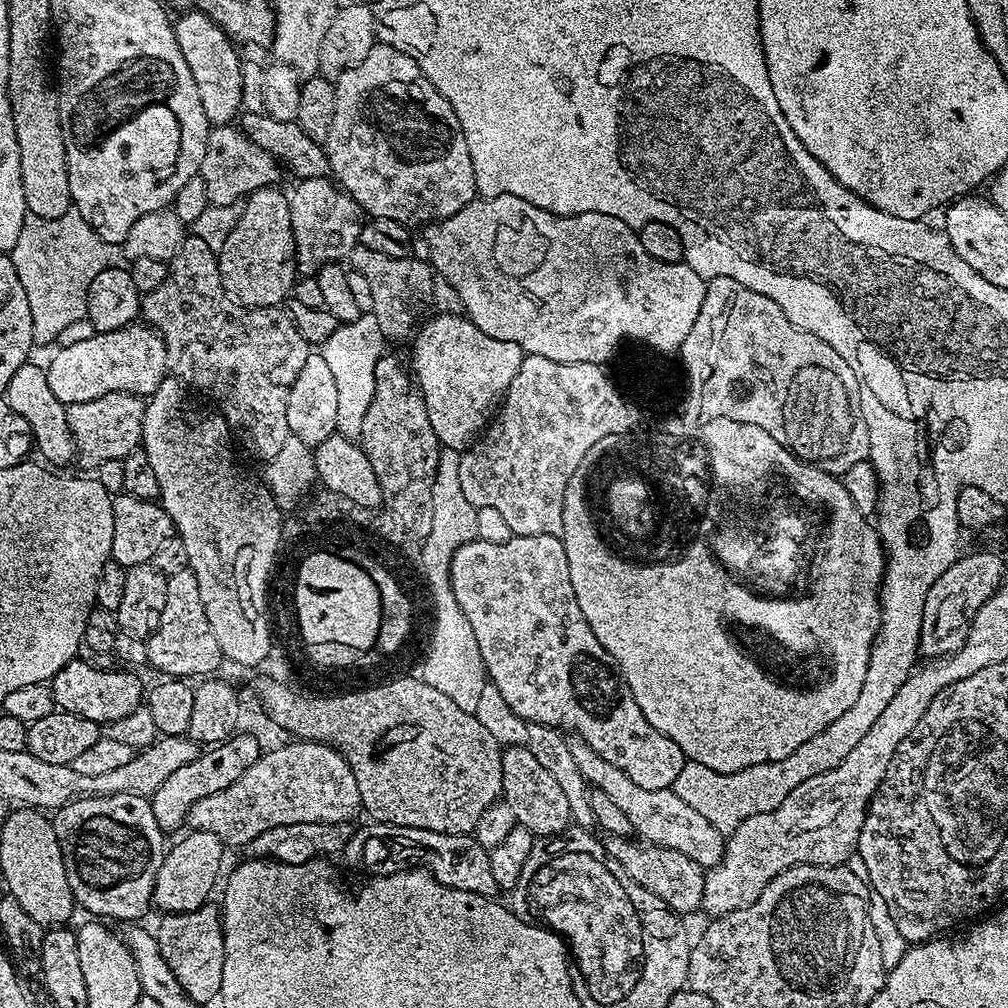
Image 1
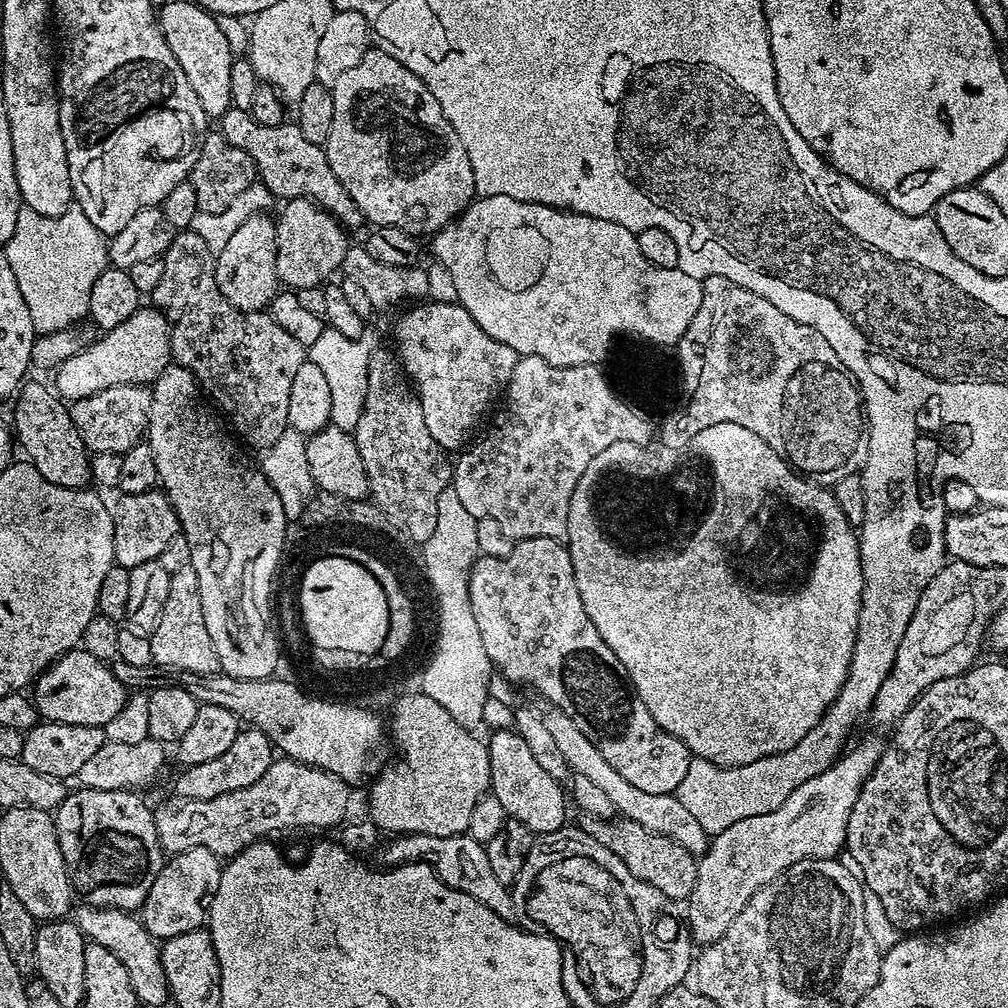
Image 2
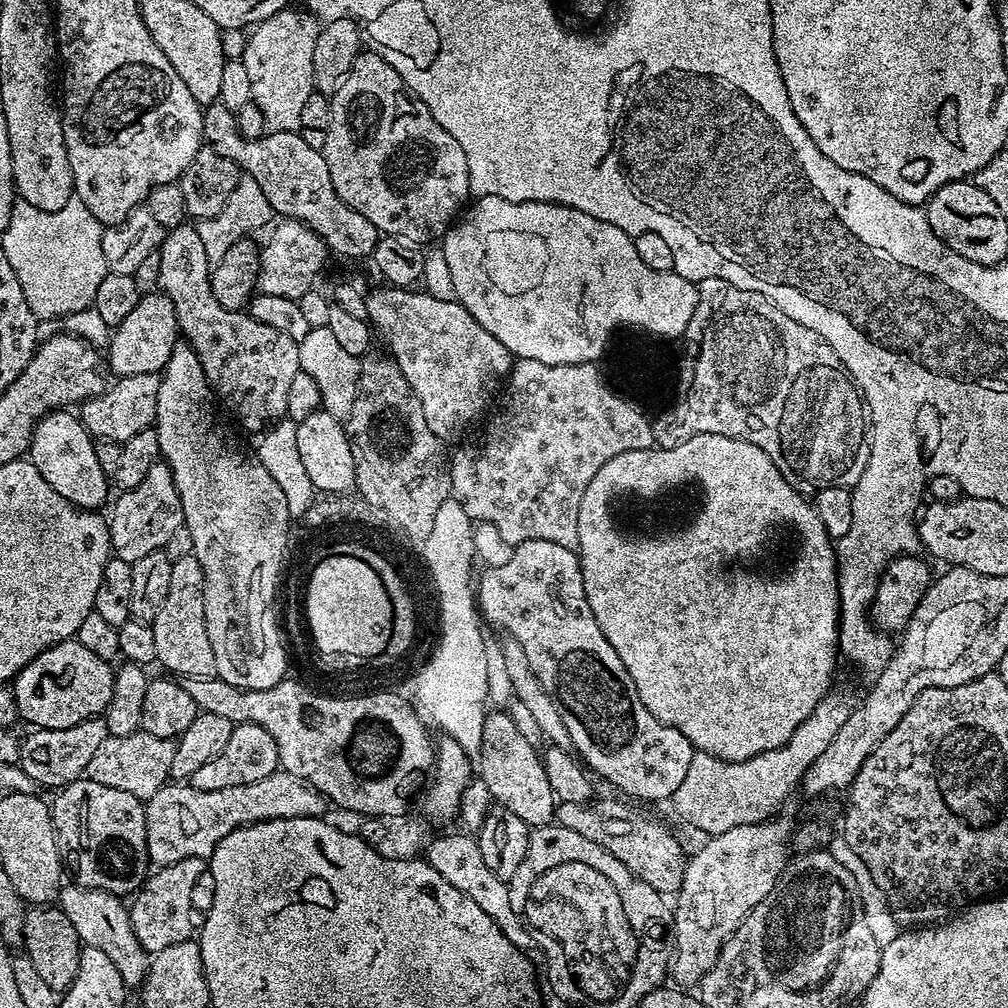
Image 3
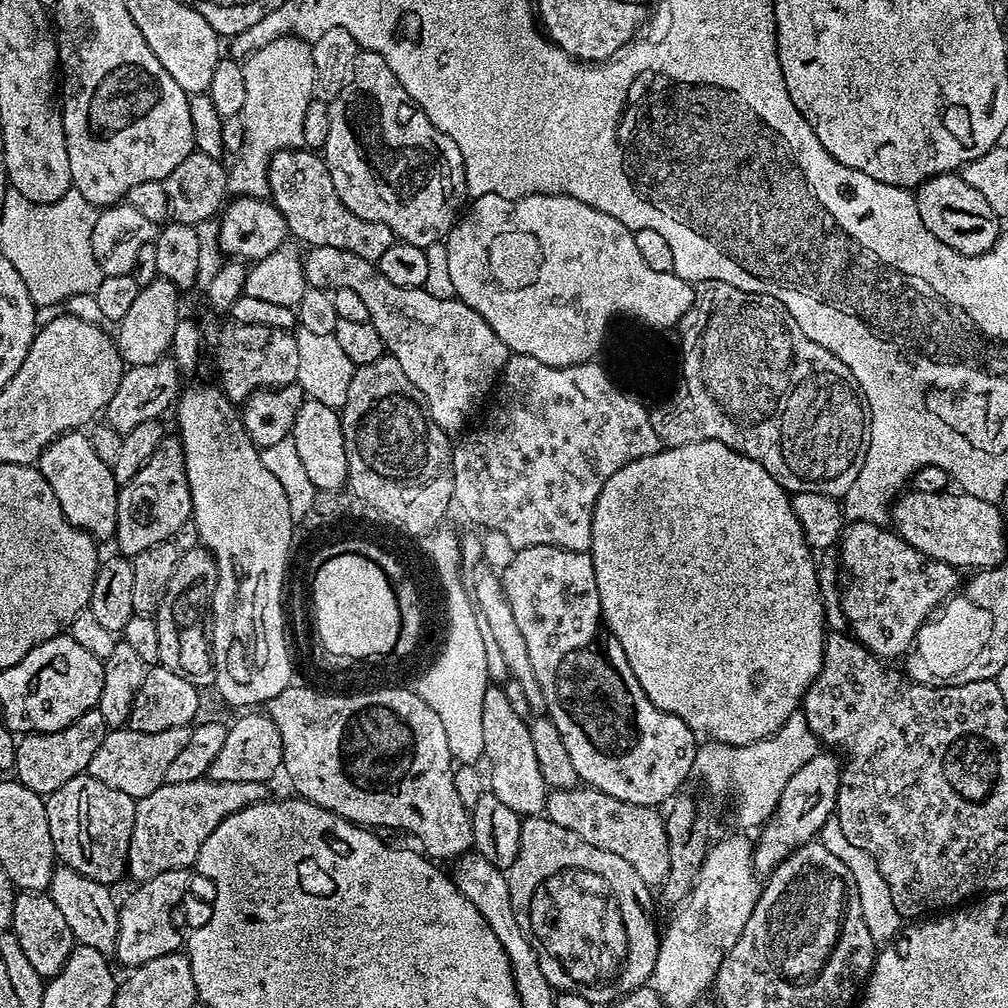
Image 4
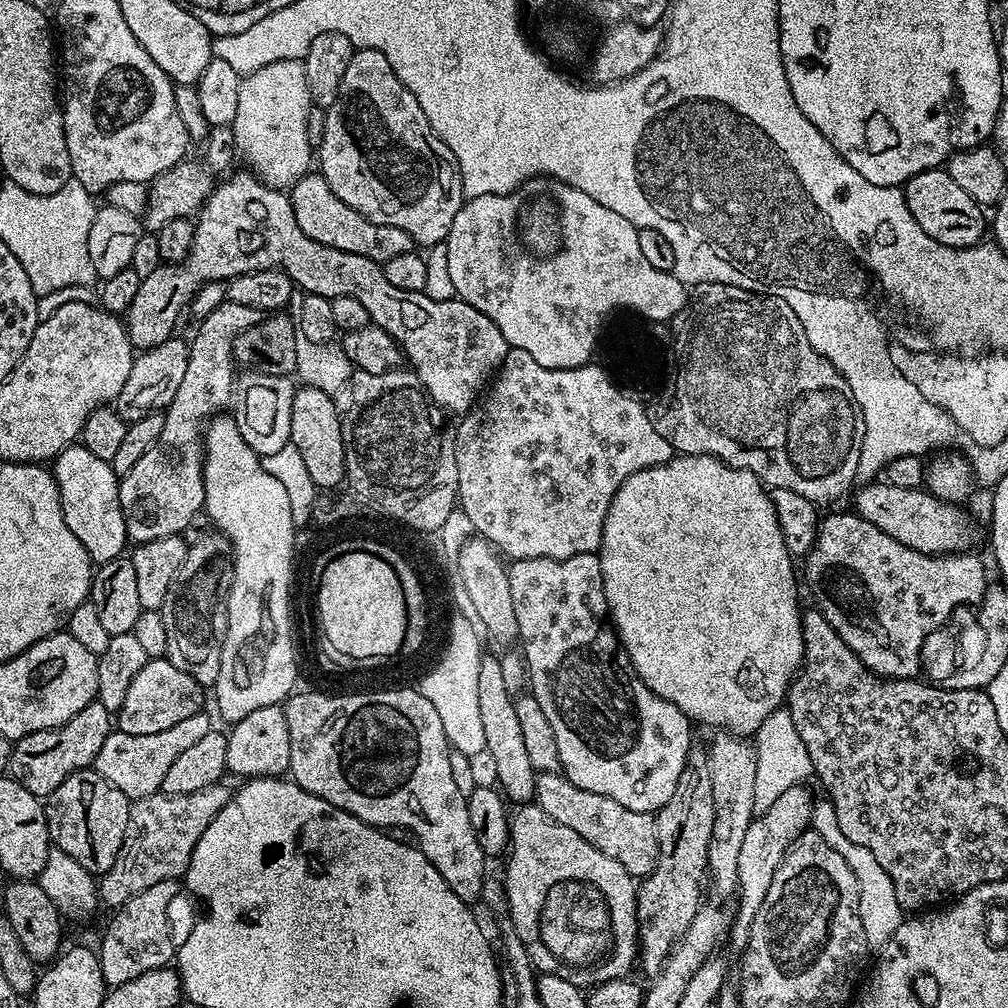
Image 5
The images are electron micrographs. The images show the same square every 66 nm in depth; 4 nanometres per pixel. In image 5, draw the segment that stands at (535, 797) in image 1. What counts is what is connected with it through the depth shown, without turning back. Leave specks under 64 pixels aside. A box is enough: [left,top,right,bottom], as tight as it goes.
[478,655,536,804]

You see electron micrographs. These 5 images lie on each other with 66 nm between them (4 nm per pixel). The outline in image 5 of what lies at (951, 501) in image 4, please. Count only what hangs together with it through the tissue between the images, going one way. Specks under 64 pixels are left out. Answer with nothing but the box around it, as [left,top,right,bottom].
[855,482,973,556]

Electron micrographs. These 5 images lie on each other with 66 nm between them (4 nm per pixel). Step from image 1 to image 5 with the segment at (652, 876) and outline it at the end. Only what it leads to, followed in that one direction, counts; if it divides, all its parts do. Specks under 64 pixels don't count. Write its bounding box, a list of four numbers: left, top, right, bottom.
[534,772,658,878]

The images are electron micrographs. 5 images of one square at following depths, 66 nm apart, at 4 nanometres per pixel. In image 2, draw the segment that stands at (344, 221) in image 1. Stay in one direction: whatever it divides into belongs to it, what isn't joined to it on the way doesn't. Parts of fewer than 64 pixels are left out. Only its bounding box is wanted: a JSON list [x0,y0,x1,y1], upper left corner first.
[276,200,350,290]

